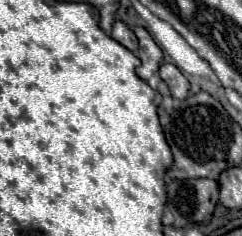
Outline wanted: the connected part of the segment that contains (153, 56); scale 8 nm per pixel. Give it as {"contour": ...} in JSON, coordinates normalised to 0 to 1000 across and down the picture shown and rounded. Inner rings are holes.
{"contour":[[[566,110],[558,144],[574,161],[574,254],[583,254],[583,271],[566,288],[566,322],[607,347],[632,314],[657,305],[657,280],[674,263],[674,220],[599,119]]]}

